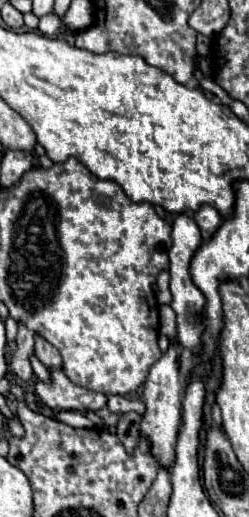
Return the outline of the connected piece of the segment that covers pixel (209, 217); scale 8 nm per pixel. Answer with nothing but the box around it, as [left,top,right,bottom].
[194,204,222,240]

